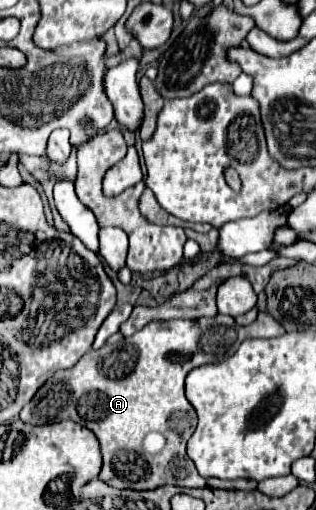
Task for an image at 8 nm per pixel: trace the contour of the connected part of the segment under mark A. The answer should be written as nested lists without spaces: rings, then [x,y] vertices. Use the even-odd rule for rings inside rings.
[[[151,321],[135,335],[85,353],[71,369],[57,371],[21,409],[19,417],[29,425],[69,419],[91,429],[103,457],[99,479],[115,489],[147,491],[163,485],[207,487],[207,483],[219,489],[255,489],[257,483],[251,479],[205,481],[185,453],[187,439],[197,425],[195,409],[185,399],[185,375],[195,367],[213,363],[213,357],[203,351],[201,341],[203,329],[199,321]],[[147,431],[161,431],[165,435],[167,445],[161,453],[143,455],[141,437]]]

